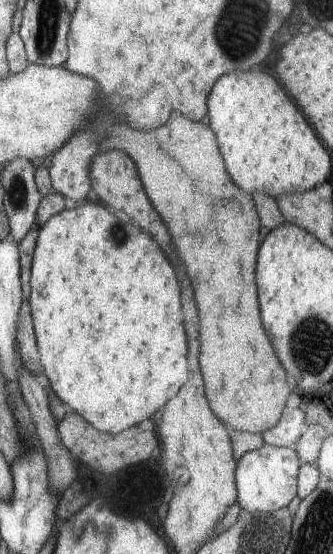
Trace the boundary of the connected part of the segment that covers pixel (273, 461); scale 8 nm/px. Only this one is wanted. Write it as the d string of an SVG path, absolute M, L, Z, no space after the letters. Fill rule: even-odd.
M263 444L255 450L245 452L238 461L234 472L236 501L245 512L270 513L286 507L296 495L298 468L301 464L293 447L276 447Z

